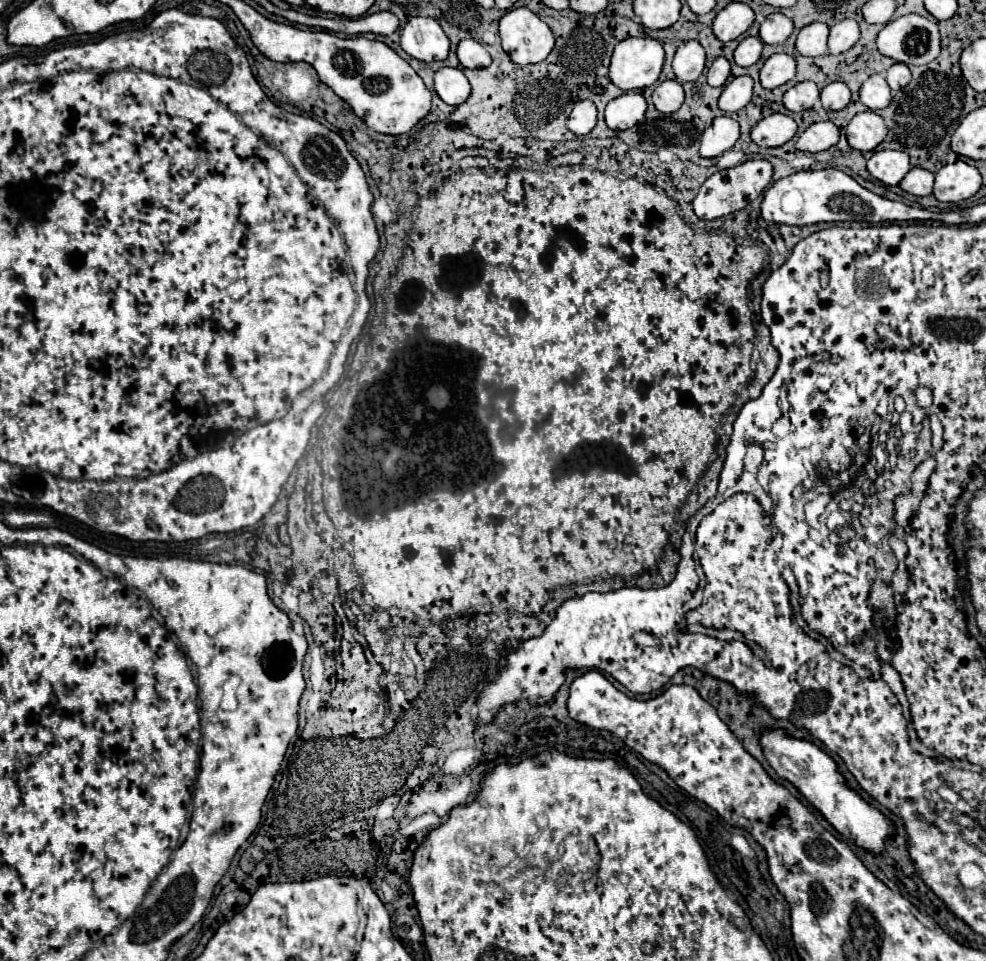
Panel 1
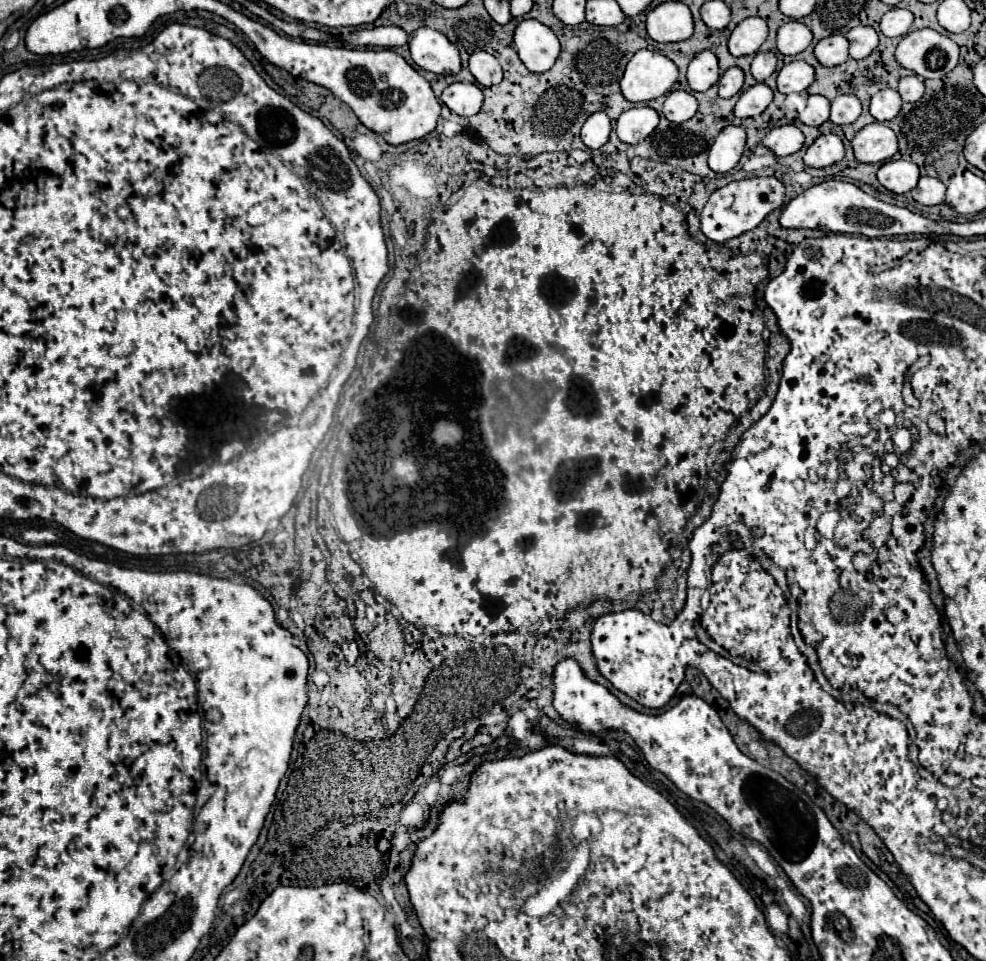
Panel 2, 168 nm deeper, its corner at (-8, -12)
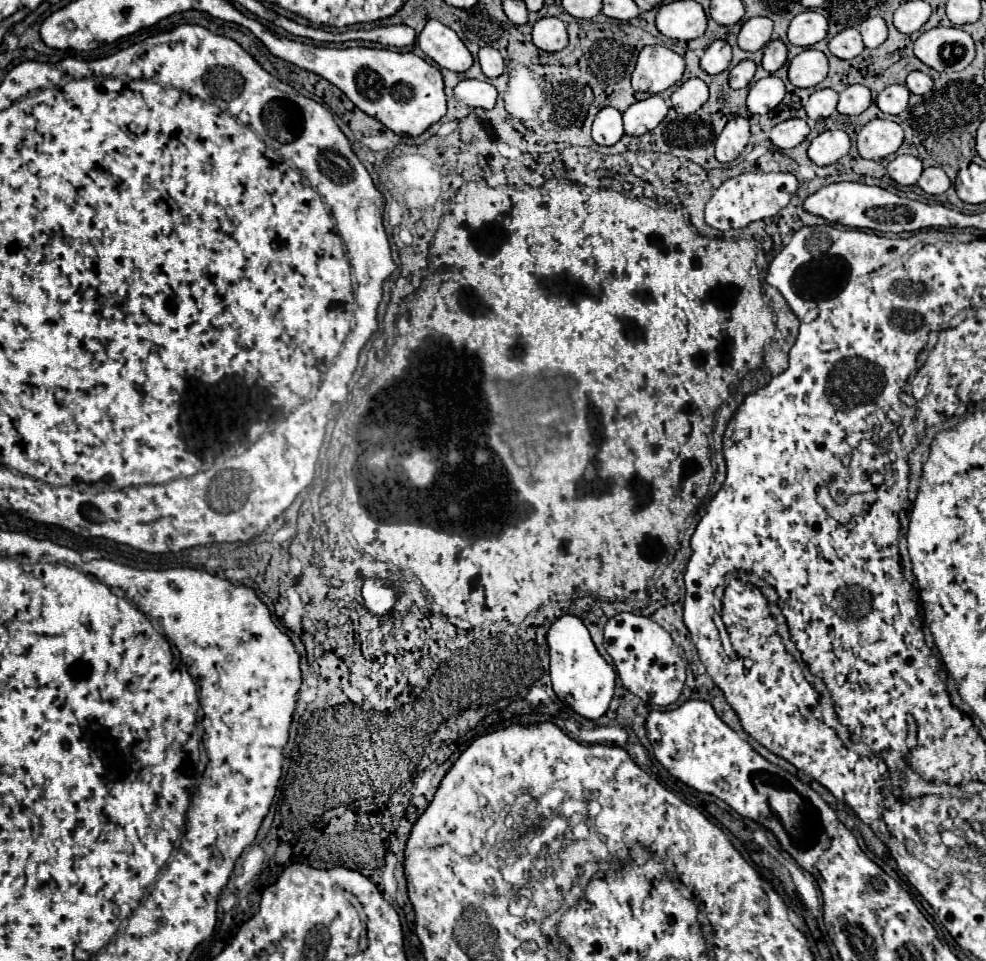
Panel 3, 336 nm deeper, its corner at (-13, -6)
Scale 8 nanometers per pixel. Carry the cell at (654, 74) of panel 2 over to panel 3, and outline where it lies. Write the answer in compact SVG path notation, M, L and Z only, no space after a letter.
M666 46L642 48L634 74L632 88L636 92L660 94L680 82L684 74L684 58Z

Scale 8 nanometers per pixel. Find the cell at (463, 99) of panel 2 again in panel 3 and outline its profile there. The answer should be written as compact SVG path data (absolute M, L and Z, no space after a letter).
M462 80L454 88L456 100L470 108L484 108L490 110L496 104L496 88L486 80Z

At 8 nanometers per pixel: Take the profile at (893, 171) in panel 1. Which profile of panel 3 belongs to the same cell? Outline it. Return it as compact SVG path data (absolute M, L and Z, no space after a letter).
M896 156L894 160L888 162L886 170L894 182L902 186L910 186L916 184L922 174L922 160L916 156Z

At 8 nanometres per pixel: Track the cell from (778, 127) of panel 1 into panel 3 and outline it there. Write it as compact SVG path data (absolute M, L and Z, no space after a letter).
M790 118L786 122L780 122L776 124L772 130L770 130L770 142L776 146L776 148L782 148L782 150L788 150L788 148L794 148L798 144L802 144L808 136L808 124L806 120L800 120L800 118Z

